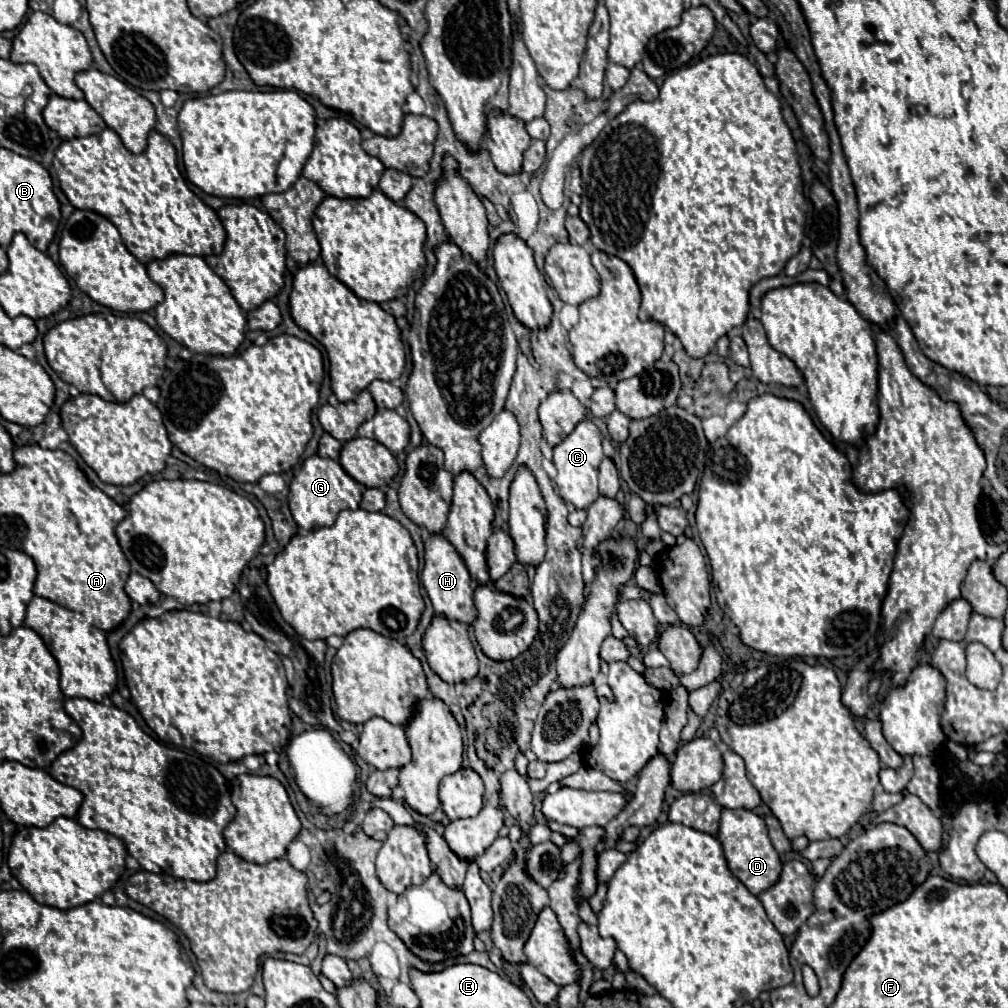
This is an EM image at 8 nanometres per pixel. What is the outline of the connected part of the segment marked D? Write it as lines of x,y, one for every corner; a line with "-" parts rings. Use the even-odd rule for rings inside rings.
724,808
716,838
722,844
730,872
750,890
750,894
758,896
760,892
768,890
778,880
780,870
782,870
782,860
778,852
774,850
774,846
770,844
766,824
758,814
744,808
738,808
738,810

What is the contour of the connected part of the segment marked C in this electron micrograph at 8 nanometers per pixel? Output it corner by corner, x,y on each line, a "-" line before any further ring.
582,420
572,434
568,434
560,444
554,446
554,466
558,470
554,482
558,486
560,496
568,502
574,504
576,508
588,508
592,500
598,496
598,466
604,460
602,452
602,434
598,426
592,420

